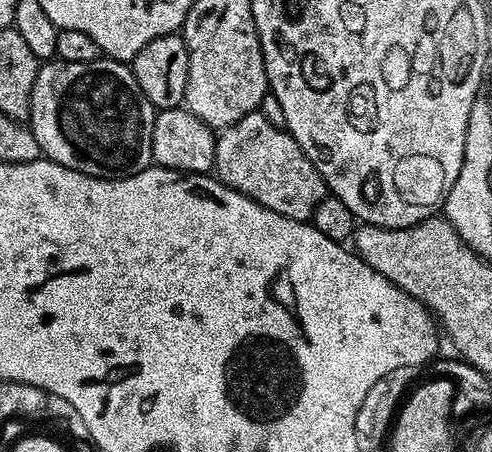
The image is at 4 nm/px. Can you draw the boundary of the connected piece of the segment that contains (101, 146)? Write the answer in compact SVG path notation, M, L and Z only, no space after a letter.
M106 55L85 63L51 59L39 66L31 92L29 128L37 139L40 154L46 160L94 177L121 177L139 173L152 164L151 140L156 112L151 100L141 91L130 64L115 61Z

